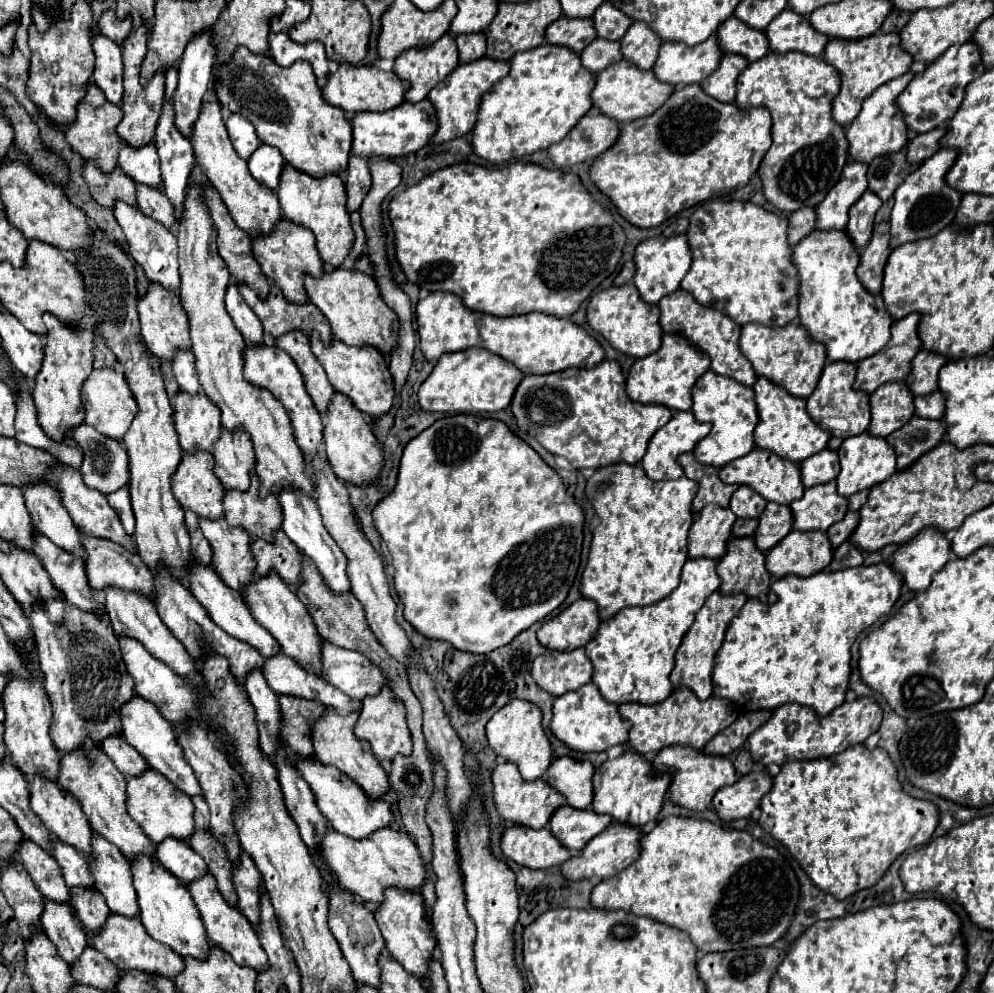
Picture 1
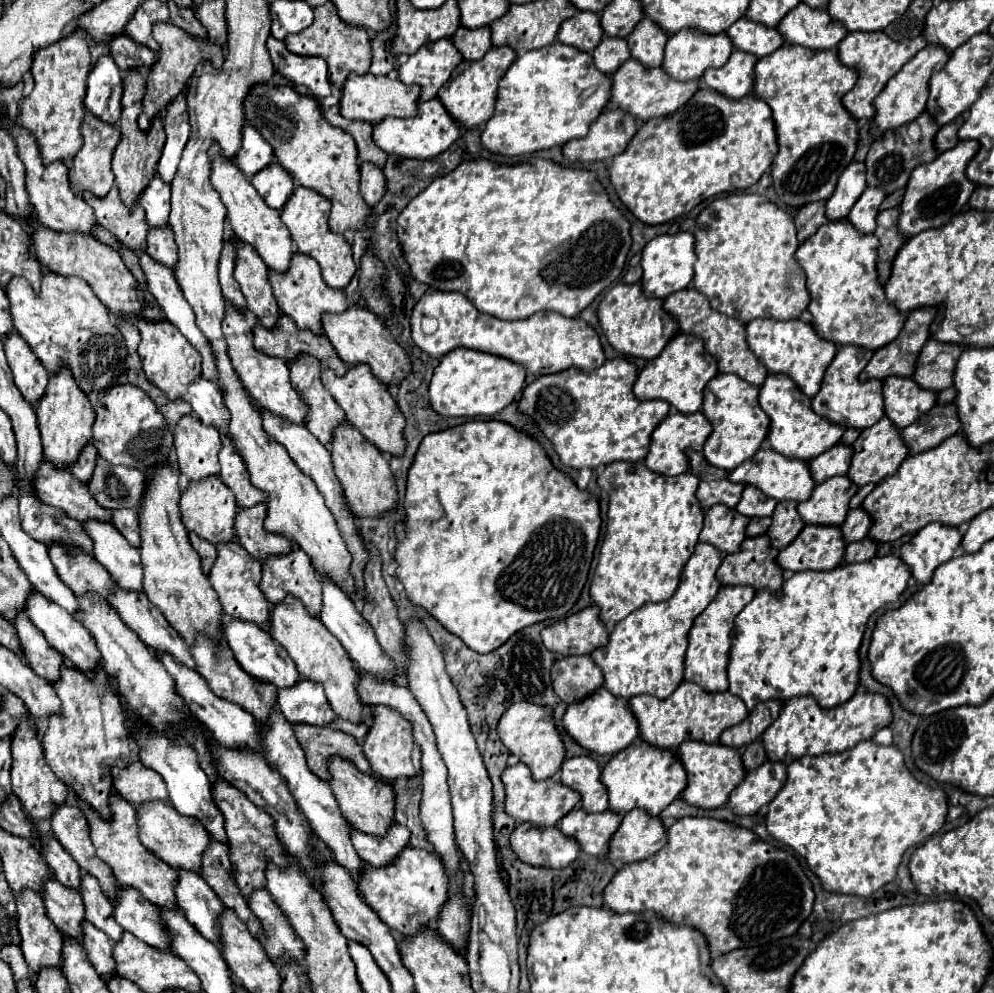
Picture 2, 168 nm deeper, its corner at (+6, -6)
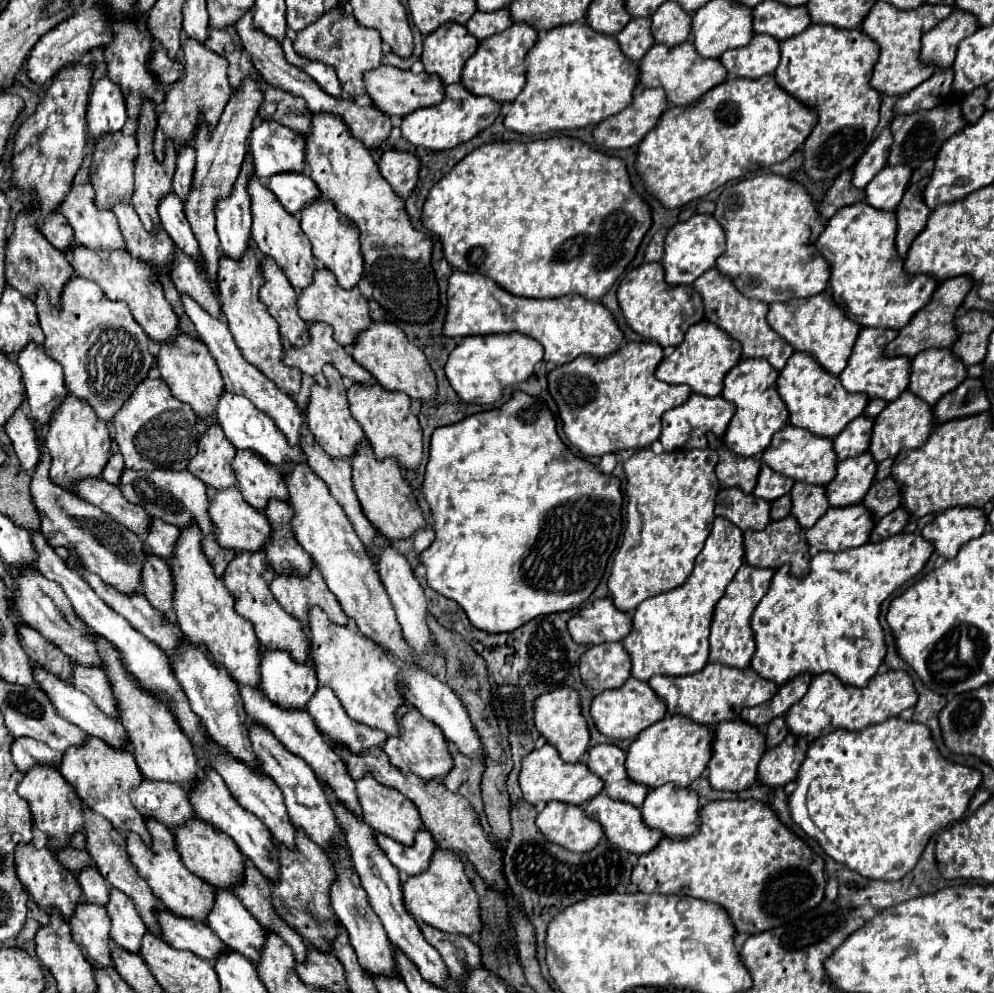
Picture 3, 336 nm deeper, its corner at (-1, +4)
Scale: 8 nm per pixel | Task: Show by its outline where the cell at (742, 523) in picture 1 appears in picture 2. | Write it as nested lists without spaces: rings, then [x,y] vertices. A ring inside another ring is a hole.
[[[751,518],[747,524],[747,536],[761,536],[767,532],[771,518]]]

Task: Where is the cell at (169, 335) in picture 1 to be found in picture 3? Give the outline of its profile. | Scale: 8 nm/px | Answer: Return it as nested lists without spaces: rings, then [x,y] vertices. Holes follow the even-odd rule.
[[[180,334],[174,342],[162,344],[156,364],[172,394],[180,402],[186,402],[198,418],[208,418],[216,412],[216,402],[220,400],[220,392],[224,392],[224,380],[220,378],[220,370],[216,370],[216,362],[202,342],[190,338],[188,334]]]

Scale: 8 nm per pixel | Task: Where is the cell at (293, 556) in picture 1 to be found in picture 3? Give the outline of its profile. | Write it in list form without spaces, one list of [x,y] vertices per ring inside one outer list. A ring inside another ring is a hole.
[[[316,566],[304,578],[286,576],[286,574],[276,576],[272,580],[270,588],[272,588],[272,594],[276,596],[278,604],[288,614],[298,618],[304,626],[308,626],[308,610],[312,606],[320,606],[328,614],[328,618],[332,622],[336,622],[338,626],[346,626],[346,622],[348,622],[336,596],[328,590],[328,586]]]

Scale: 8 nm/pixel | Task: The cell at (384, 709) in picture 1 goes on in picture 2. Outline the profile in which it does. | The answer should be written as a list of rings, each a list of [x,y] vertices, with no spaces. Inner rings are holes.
[[[373,706],[373,724],[365,740],[361,740],[359,744],[365,752],[365,758],[369,758],[369,766],[373,768],[373,772],[385,780],[395,780],[399,776],[411,778],[421,770],[421,750],[411,738],[411,726],[397,710],[389,706]]]

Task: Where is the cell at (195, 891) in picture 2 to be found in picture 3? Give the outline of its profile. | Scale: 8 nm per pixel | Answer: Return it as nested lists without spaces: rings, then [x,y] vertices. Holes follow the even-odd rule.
[[[230,890],[216,892],[214,908],[208,914],[208,926],[230,950],[246,956],[254,964],[260,960],[260,946],[264,946],[264,934],[268,930],[260,926]]]

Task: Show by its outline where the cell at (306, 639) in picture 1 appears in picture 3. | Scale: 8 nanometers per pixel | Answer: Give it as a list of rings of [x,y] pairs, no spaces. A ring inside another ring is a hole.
[[[320,608],[310,610],[308,632],[316,676],[334,690],[348,716],[360,724],[382,730],[388,736],[396,736],[396,710],[404,704],[404,694],[396,690],[396,662],[386,656],[384,648],[364,638],[360,632],[350,632],[348,628],[330,622]]]

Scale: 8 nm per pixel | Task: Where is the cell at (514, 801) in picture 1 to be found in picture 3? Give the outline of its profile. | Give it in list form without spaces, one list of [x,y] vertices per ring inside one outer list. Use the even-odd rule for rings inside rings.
[[[544,744],[540,750],[530,752],[522,760],[520,788],[524,792],[526,802],[530,804],[540,804],[540,802],[550,802],[550,800],[558,800],[566,804],[586,804],[602,792],[604,784],[596,774],[588,772],[586,764],[582,762],[568,764],[560,758],[560,754],[556,754],[556,748],[552,744]]]

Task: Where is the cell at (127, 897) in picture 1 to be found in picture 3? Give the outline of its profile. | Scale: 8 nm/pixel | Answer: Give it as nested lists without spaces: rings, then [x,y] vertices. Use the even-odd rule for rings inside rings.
[[[158,910],[156,916],[160,920],[162,938],[174,948],[188,950],[208,962],[216,962],[216,954],[220,954],[220,950],[228,950],[228,946],[224,946],[224,942],[220,942],[204,922],[180,918],[168,910]]]

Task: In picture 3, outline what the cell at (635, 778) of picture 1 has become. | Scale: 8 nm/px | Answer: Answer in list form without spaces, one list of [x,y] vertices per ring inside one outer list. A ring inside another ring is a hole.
[[[666,716],[632,742],[626,770],[630,780],[646,784],[648,788],[658,788],[668,782],[686,788],[706,770],[708,758],[712,758],[712,726],[700,726],[698,722],[688,722],[688,718],[680,716]]]

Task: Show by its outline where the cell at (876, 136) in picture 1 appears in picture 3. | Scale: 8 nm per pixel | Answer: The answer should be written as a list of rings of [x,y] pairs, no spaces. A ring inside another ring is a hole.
[[[954,8],[954,12],[952,12],[948,18],[944,18],[942,22],[938,22],[938,24],[922,38],[922,56],[920,56],[922,62],[926,62],[926,64],[934,62],[934,66],[936,66],[938,70],[952,66],[954,56],[956,56],[956,50],[958,50],[958,44],[960,44],[966,36],[974,34],[976,30],[978,30],[976,18],[972,18],[972,14],[964,14],[964,10],[956,10],[956,8]]]

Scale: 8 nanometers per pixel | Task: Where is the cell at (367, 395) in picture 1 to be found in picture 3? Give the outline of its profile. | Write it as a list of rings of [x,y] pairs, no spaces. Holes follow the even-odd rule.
[[[350,384],[348,402],[354,420],[362,426],[376,458],[394,458],[400,468],[416,470],[422,460],[422,428],[410,410],[410,396],[404,392],[388,392],[380,384]]]

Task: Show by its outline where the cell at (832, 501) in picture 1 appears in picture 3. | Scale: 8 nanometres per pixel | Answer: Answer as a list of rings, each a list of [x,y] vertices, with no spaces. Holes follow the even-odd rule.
[[[868,450],[856,458],[846,458],[838,464],[836,478],[826,486],[830,506],[852,506],[862,502],[876,474],[876,460]]]

